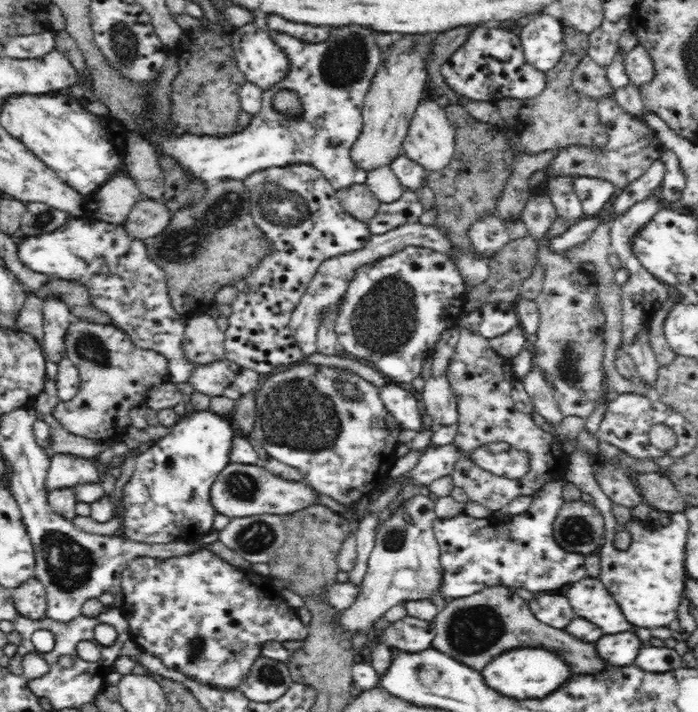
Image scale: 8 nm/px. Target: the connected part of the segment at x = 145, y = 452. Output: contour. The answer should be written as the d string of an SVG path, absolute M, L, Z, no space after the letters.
M189 409L164 438L142 449L120 501L126 539L150 546L200 541L214 529L218 512L211 503L211 486L231 463L229 453L236 434L228 416Z

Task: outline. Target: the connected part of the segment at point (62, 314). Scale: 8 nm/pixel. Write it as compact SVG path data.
M45 298L43 301L43 351L52 362L60 362L65 357L64 336L68 326L76 319L68 305L60 298Z

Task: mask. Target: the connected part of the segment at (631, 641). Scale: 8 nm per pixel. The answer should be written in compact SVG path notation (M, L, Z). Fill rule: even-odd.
M632 632L604 636L596 642L598 654L612 666L628 666L634 662L642 648L642 640Z

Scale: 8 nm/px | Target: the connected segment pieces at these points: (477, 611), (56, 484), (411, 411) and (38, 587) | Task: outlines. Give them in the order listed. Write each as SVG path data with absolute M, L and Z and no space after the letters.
M503 586L488 587L470 596L452 599L442 606L433 621L436 636L431 647L480 672L496 656L518 648L554 650L570 666L569 671L576 675L604 672L606 668L604 660L596 656L596 648L592 648L592 644L540 622L524 599Z
M51 454L51 464L46 476L46 491L74 487L76 484L93 482L100 484L100 471L90 459L68 454Z
M386 382L379 388L381 398L386 410L392 413L402 429L414 429L420 432L422 428L422 403L420 397L406 385Z
M36 578L25 580L19 587L12 589L15 610L20 616L30 620L46 617L47 598L44 585Z

